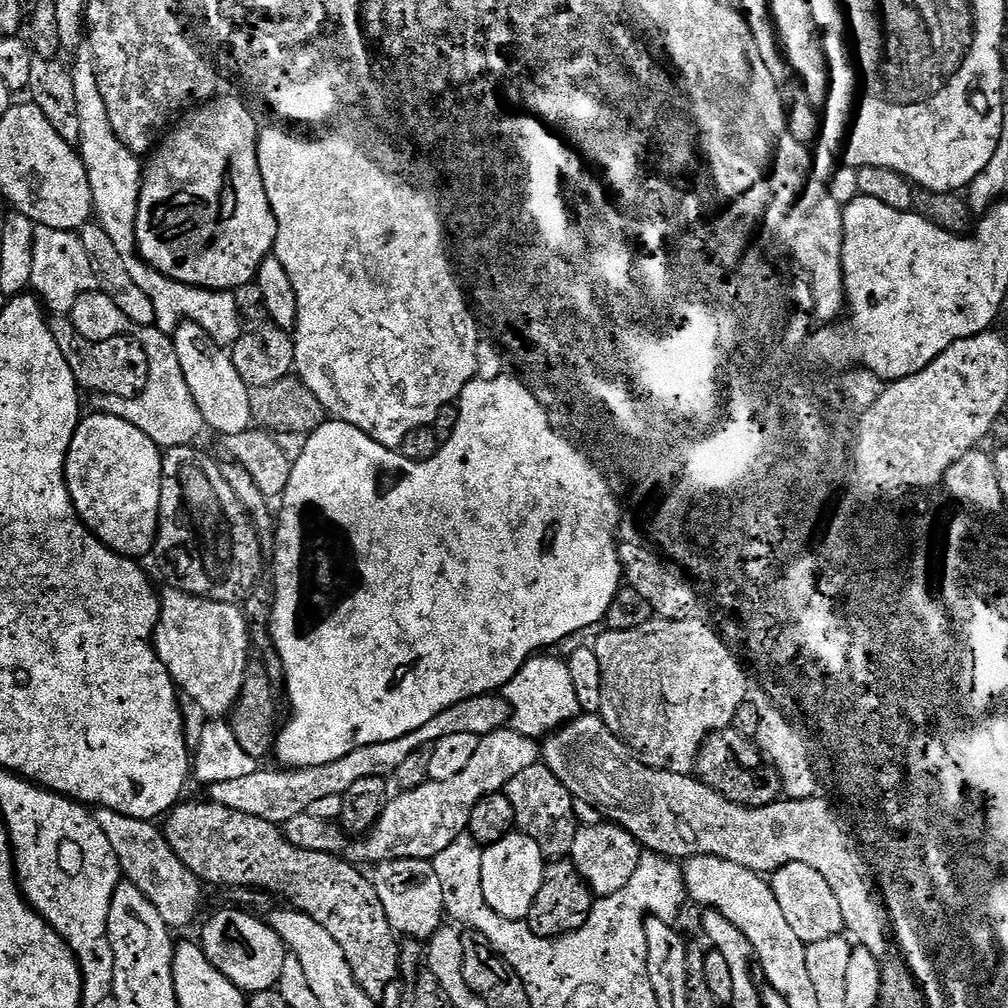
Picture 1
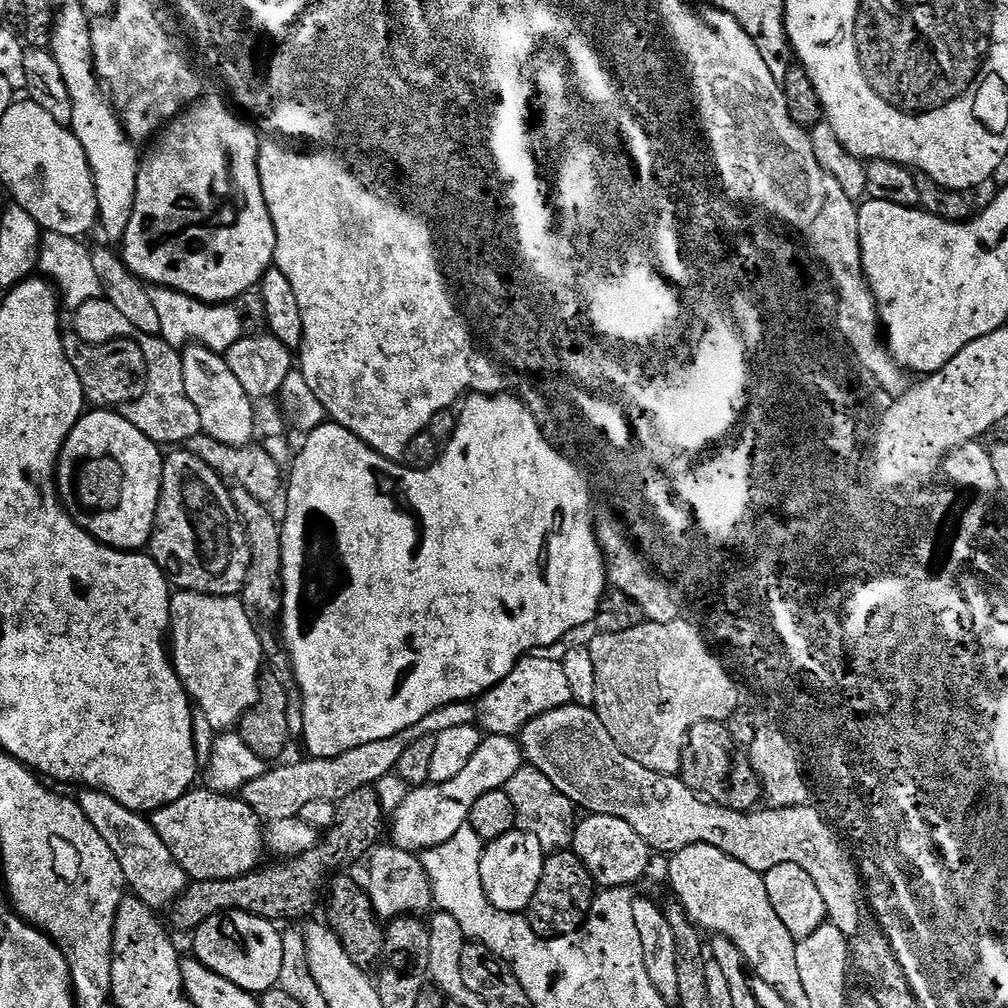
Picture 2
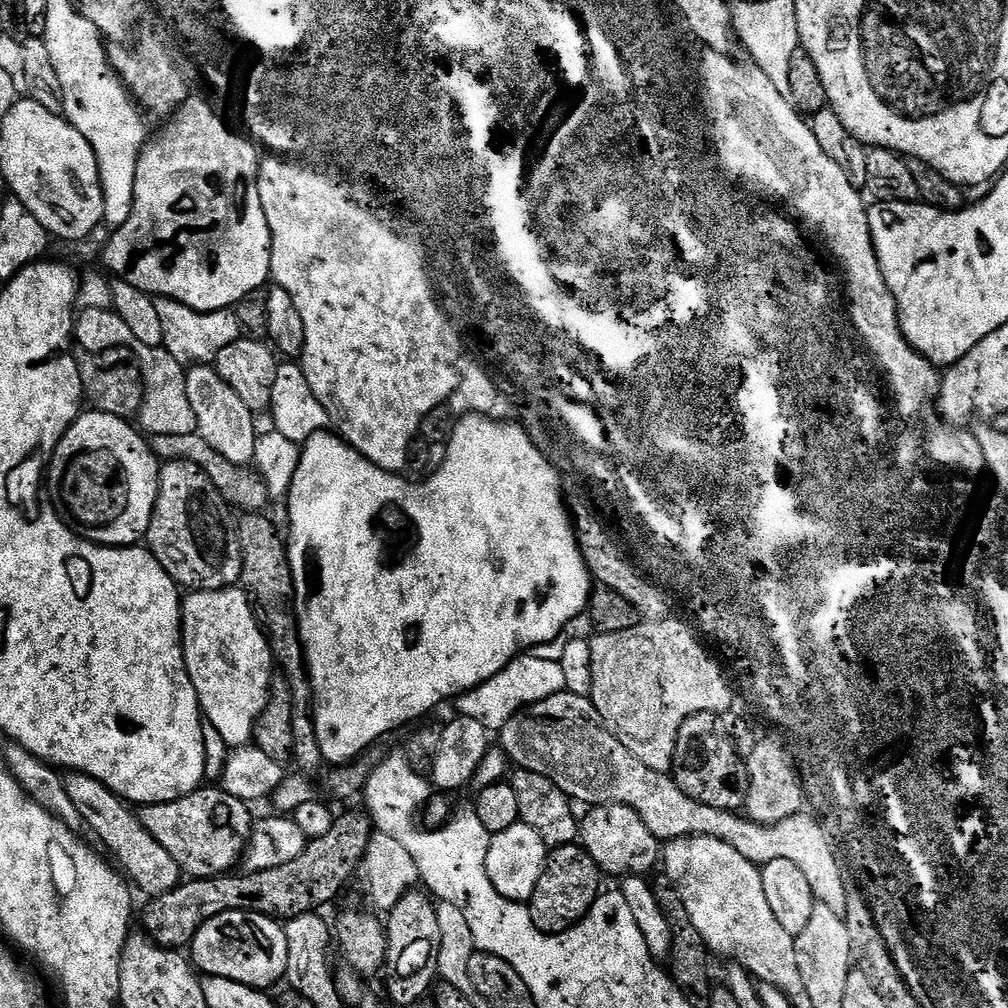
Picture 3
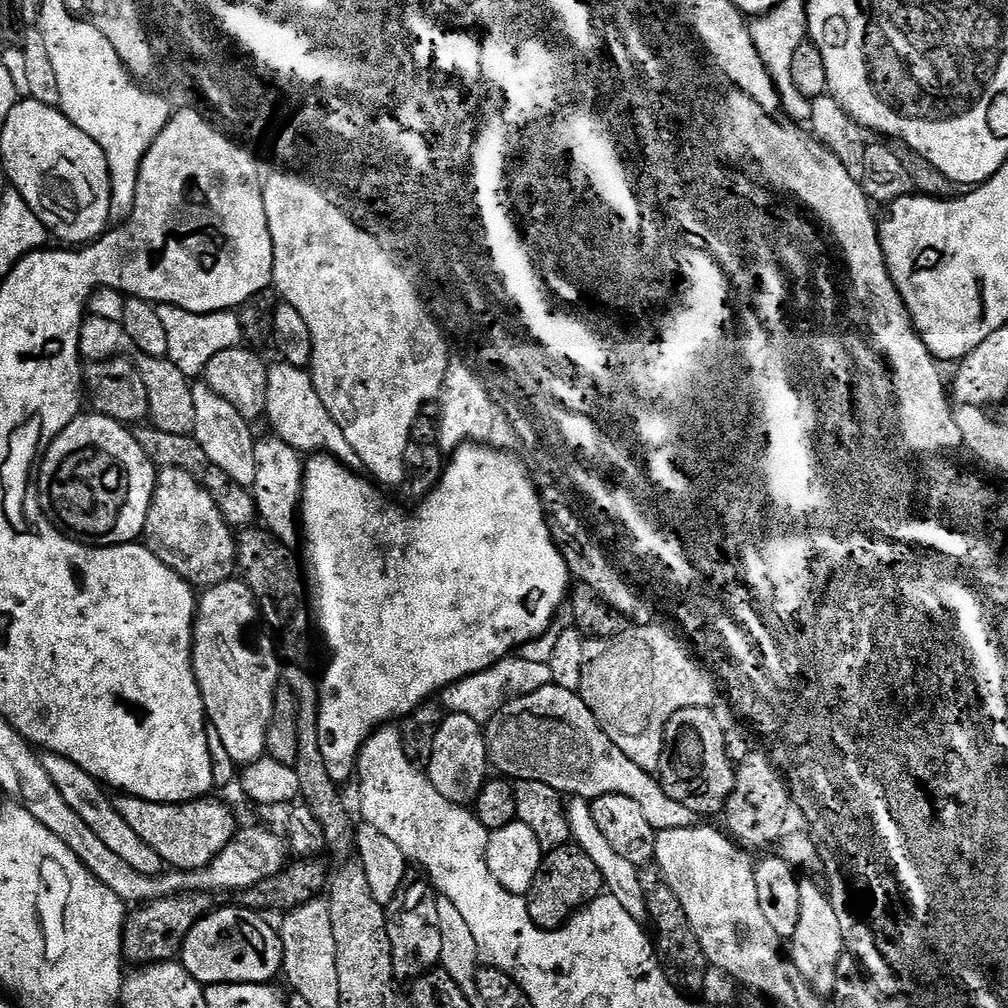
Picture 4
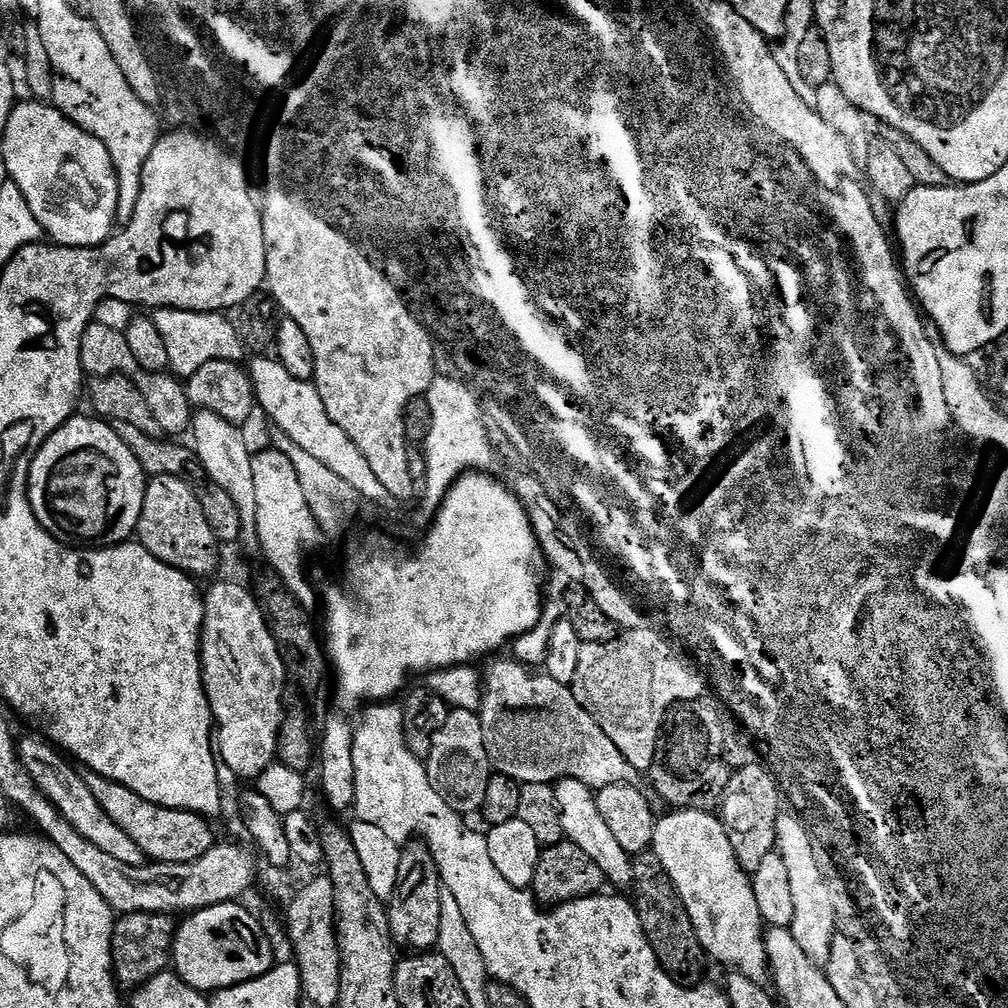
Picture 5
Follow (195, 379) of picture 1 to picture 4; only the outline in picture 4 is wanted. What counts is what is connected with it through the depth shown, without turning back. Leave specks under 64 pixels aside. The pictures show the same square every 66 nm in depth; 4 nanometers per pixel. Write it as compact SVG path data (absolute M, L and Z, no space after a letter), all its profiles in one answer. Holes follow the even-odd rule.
M200 382L192 389L192 397L194 398L194 439L200 443L200 448L206 454L206 458L214 466L218 466L218 470L222 470L234 482L250 486L254 482L254 446L256 440L250 429L249 421L242 418L242 414L238 414L238 410L234 410L234 406L230 406L230 402L226 402L226 398L222 398L218 394L214 394L214 390L210 390L207 384Z

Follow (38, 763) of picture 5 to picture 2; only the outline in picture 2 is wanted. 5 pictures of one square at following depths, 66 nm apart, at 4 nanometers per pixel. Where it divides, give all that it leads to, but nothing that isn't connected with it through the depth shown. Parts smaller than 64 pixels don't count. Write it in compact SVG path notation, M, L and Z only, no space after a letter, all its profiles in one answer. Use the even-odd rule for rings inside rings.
M84 790L81 793L78 796L80 808L86 814L90 826L94 826L94 830L98 830L102 838L106 838L106 846L110 846L110 850L118 858L122 865L124 883L130 889L131 895L157 910L163 910L164 907L167 909L175 904L188 888L190 878L182 870L182 866L174 862L174 854L166 850L166 842L158 838L151 819L130 811L104 792Z

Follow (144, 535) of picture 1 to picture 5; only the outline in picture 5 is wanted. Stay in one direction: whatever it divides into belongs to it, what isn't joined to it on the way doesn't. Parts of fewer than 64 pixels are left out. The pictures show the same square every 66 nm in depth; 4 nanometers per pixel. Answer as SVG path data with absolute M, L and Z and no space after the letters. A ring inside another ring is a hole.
M73 415L72 419L35 449L36 457L28 468L27 502L40 525L61 544L111 546L131 541L138 526L138 518L142 518L142 502L149 477L138 458L134 458L134 450L122 442L111 423L91 415L80 415Z

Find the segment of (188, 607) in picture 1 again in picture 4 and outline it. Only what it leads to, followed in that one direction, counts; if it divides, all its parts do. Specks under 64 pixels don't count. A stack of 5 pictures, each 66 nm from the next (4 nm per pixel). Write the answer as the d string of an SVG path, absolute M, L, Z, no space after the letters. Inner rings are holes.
M233 578L203 589L196 605L196 621L192 624L192 669L209 725L218 730L218 738L222 738L225 744L226 754L230 754L237 766L247 766L265 755L268 727L276 705L276 694L282 684L276 645L271 635L265 634L262 628L260 633L259 627L256 599L243 579Z

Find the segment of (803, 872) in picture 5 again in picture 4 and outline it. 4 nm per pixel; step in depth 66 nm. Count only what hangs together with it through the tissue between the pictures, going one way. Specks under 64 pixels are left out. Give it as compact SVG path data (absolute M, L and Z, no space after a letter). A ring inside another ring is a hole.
M806 878L800 880L800 897L802 898L802 914L798 918L798 930L794 930L794 934L790 937L792 944L792 956L790 952L790 962L798 973L799 979L805 980L807 987L815 992L817 996L825 998L831 997L836 990L838 982L838 962L846 954L846 941L842 936L841 923L838 922L838 914L835 913L832 899L829 893L819 888L812 880Z

